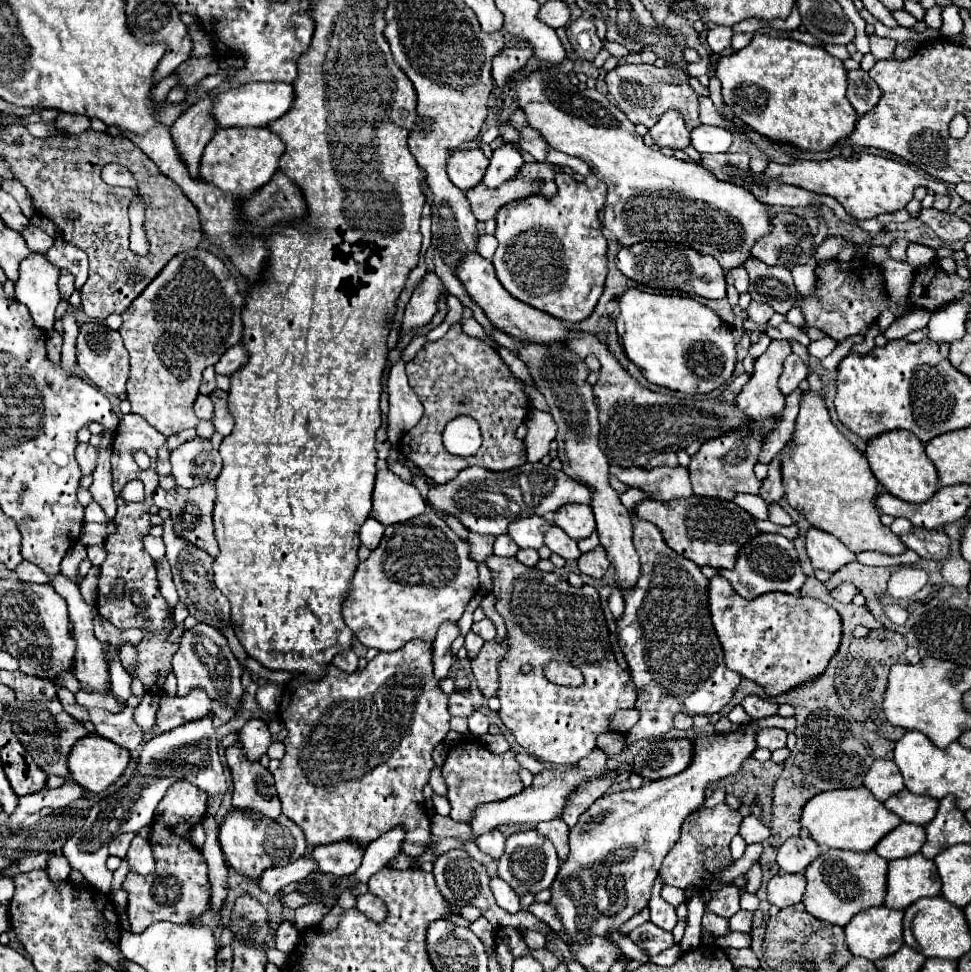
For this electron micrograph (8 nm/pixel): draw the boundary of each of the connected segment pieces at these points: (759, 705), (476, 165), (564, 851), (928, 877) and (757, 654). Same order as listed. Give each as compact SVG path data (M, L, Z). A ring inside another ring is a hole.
M747 696L741 706L745 708L745 712L757 720L757 718L765 718L765 716L775 716L777 714L777 704L775 702L769 702L769 700L763 700L759 696Z
M481 148L457 150L447 160L447 174L449 174L449 180L459 190L465 192L483 180L487 166L489 166L489 160L485 158Z
M561 818L551 820L551 822L539 822L537 832L547 836L555 844L559 860L565 862L567 856L569 856L569 840L567 840L569 838L569 828L567 828L567 824Z
M921 852L889 862L885 906L905 910L919 898L941 894L941 880L933 860Z
M715 576L709 584L709 606L725 652L725 664L763 686L767 696L785 694L821 676L841 646L841 616L835 608L815 598L771 592L749 602L737 596L729 580Z

